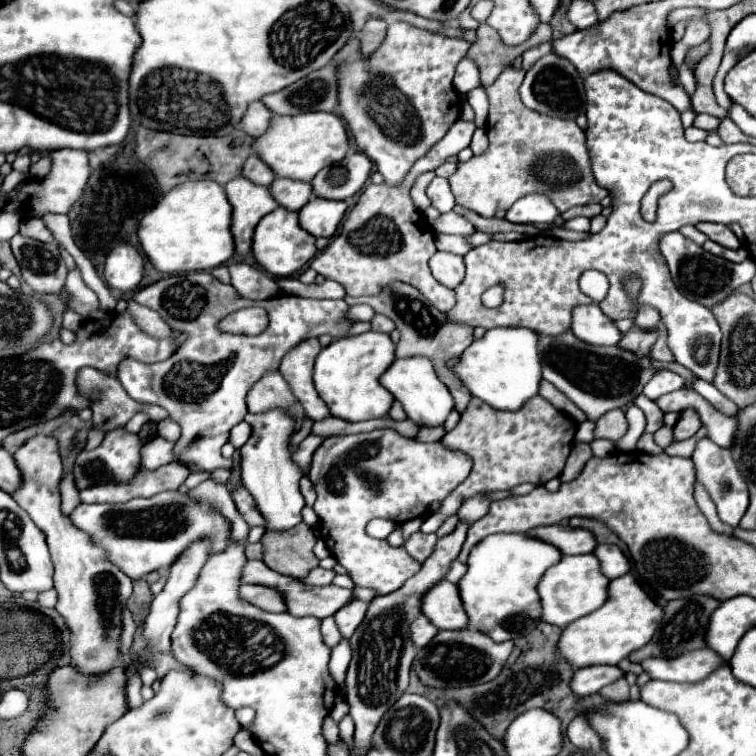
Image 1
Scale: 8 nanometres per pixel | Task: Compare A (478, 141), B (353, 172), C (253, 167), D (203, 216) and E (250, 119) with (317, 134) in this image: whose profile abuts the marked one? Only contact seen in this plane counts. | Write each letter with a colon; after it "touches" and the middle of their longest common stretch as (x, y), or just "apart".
A: apart
B: touches (329, 165)
C: touches (265, 163)
D: apart
E: touches (267, 128)

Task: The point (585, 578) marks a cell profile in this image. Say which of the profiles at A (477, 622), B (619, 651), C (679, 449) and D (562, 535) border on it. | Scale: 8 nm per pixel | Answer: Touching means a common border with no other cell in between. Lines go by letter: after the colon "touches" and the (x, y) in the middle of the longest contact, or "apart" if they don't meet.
A: touches (539, 582)
B: touches (592, 611)
C: apart
D: touches (578, 554)

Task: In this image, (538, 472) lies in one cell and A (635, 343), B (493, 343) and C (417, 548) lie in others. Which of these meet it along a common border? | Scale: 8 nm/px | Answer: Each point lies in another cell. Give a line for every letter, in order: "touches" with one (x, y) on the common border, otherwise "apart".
A: apart
B: touches (502, 409)
C: touches (427, 532)

